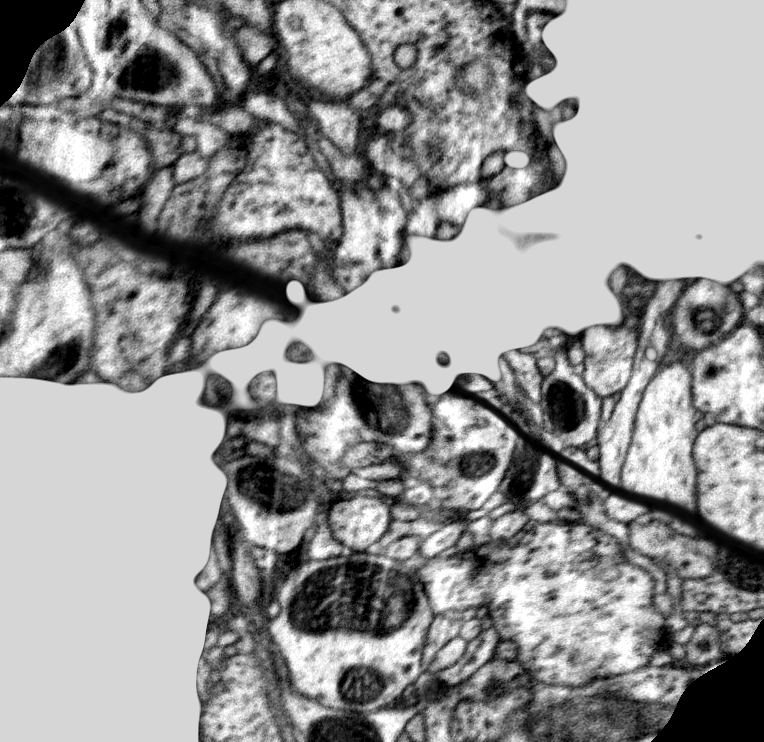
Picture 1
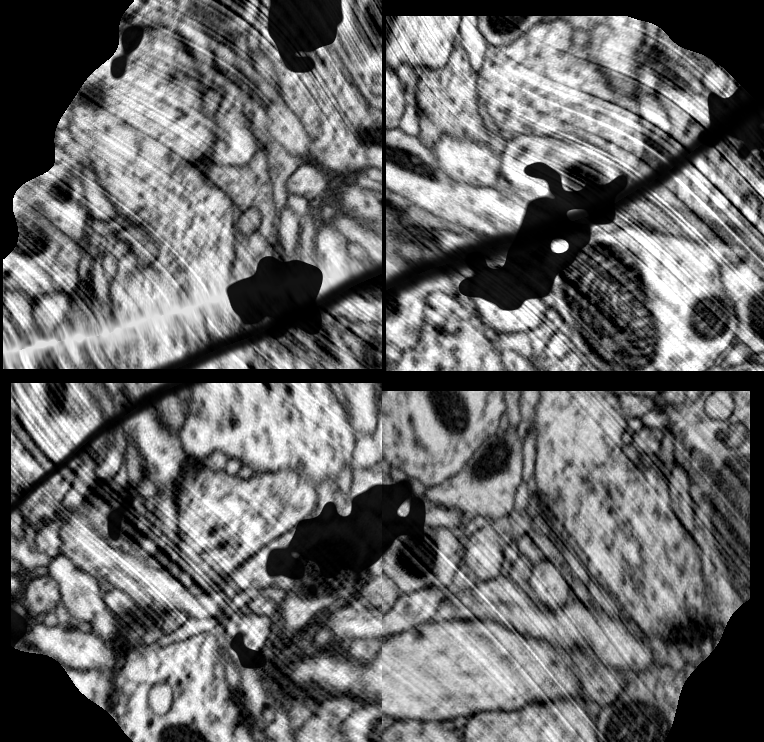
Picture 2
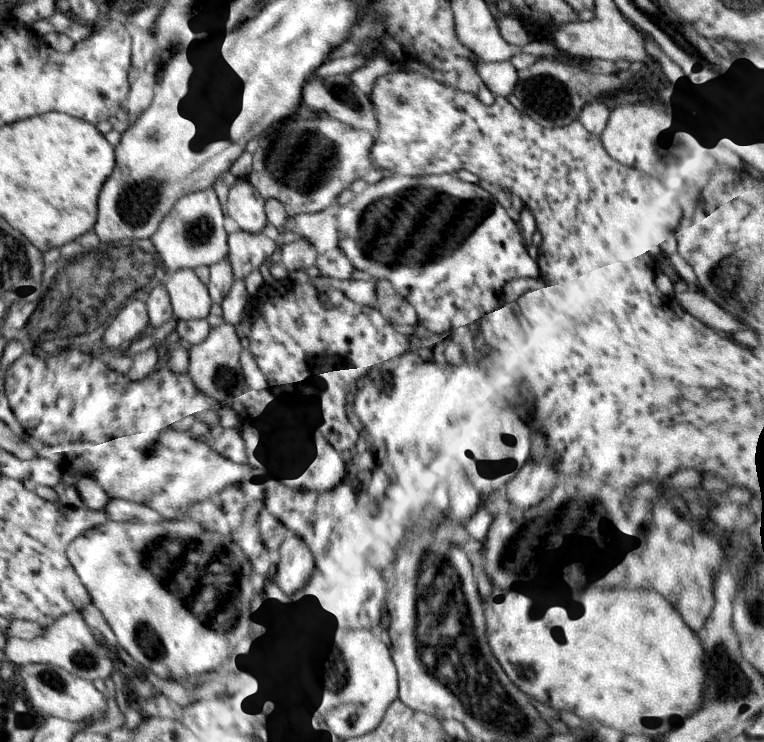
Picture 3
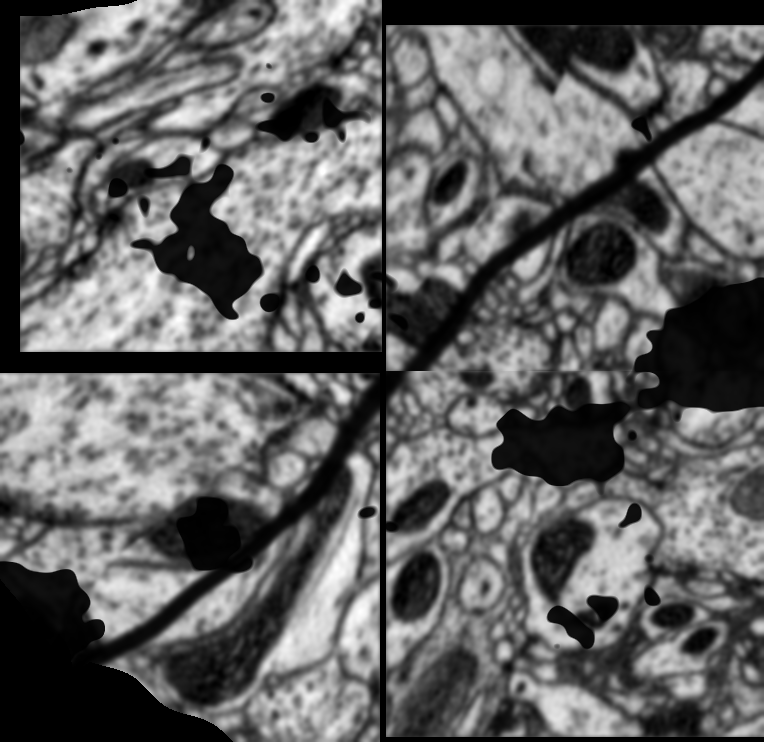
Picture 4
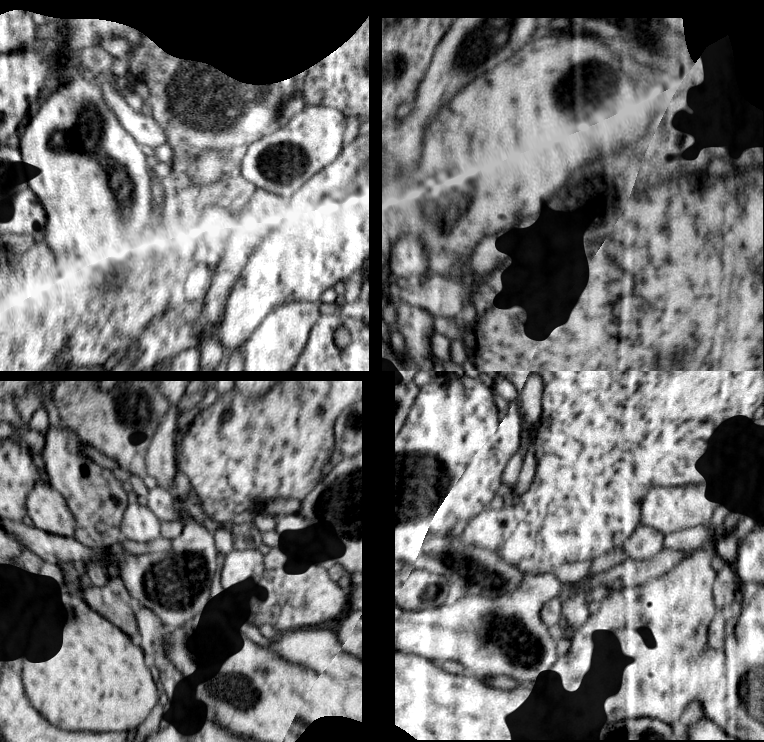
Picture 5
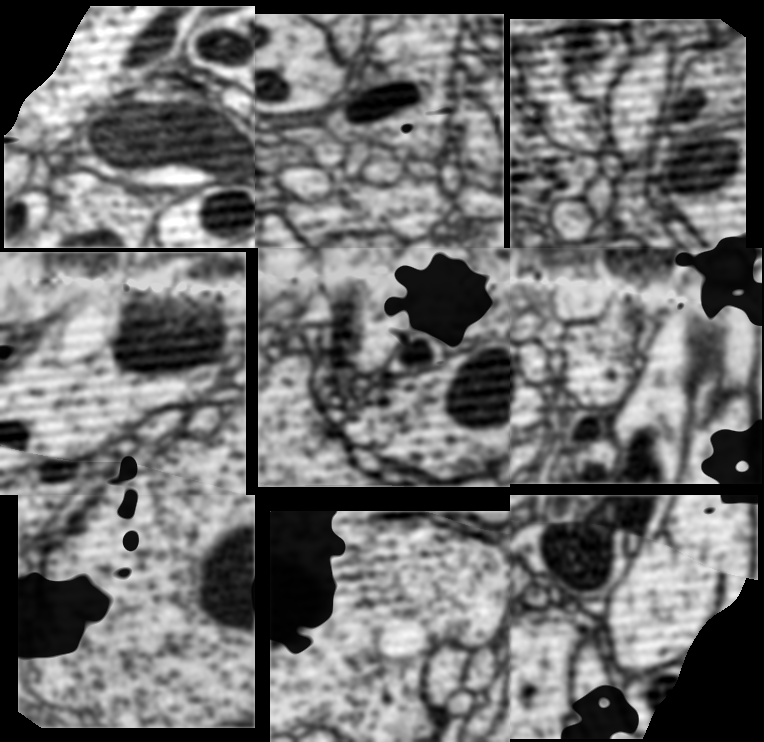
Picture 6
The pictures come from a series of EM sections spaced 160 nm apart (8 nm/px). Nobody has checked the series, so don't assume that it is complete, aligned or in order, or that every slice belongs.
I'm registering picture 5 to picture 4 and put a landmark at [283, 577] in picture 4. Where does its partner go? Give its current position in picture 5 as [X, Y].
[428, 172]

